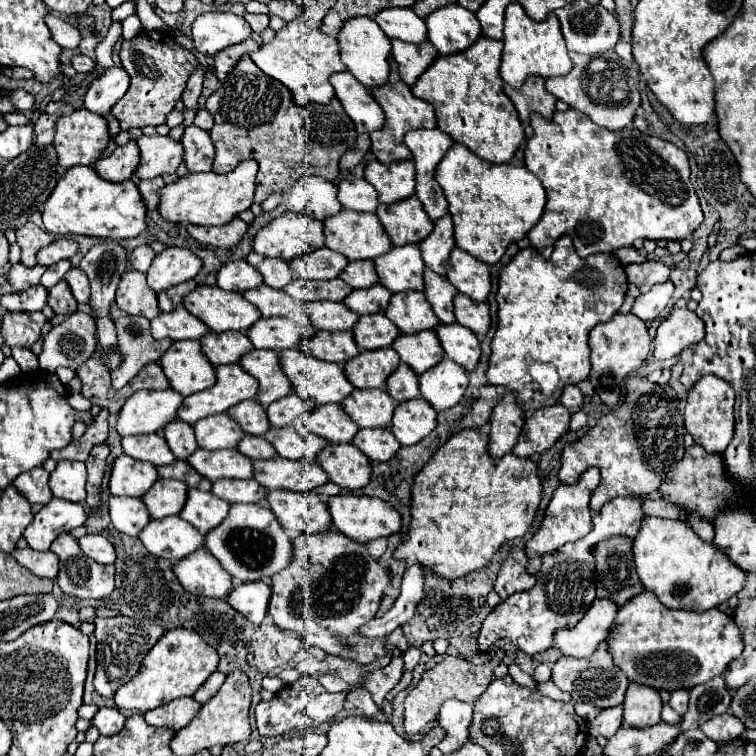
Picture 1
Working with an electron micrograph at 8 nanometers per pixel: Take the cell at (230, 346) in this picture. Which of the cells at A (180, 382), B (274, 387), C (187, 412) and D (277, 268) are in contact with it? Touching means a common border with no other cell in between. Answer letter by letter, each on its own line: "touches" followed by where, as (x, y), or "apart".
A: touches (205, 355)
B: touches (244, 355)
C: touches (226, 363)
D: apart

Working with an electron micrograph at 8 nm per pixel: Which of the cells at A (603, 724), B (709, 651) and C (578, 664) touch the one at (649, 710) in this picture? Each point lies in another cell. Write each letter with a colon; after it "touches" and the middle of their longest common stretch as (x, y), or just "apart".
A: touches (622, 714)
B: touches (644, 685)
C: touches (625, 694)

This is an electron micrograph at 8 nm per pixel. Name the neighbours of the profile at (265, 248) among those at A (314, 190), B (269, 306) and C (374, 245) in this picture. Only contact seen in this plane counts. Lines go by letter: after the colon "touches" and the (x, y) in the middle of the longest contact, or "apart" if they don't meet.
A: touches (301, 213)
B: apart
C: touches (323, 233)

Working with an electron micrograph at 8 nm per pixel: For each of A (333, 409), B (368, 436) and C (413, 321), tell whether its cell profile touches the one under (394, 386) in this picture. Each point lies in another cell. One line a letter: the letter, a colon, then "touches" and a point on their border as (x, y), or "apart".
A: apart
B: apart
C: apart

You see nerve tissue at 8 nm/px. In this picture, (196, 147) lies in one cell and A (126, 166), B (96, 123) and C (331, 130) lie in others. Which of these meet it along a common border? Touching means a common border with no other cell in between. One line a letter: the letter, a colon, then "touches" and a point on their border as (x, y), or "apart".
A: apart
B: apart
C: touches (214, 149)

